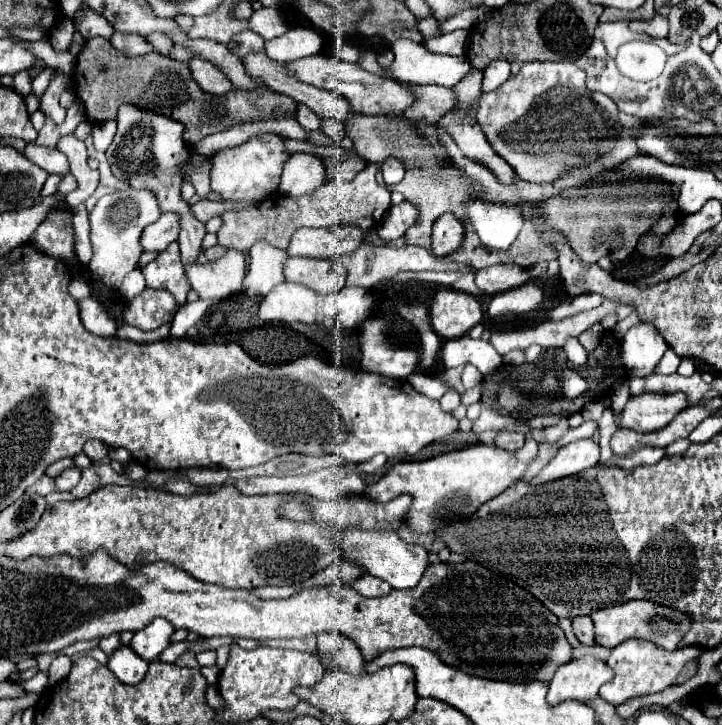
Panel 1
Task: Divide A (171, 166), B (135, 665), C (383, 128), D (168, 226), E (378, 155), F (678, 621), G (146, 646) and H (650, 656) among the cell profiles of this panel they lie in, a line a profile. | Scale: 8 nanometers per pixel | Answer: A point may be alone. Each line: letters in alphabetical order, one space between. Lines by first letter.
A
B
C E
D
F
G
H

